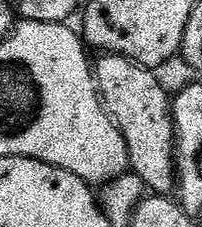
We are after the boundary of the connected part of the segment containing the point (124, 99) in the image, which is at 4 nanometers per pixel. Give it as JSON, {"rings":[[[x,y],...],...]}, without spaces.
{"rings":[[[117,54],[97,57],[94,62],[96,87],[109,116],[122,132],[128,149],[128,169],[137,174],[153,195],[168,196],[177,189],[176,129],[172,119],[172,98],[160,83],[155,69],[139,66]]]}

